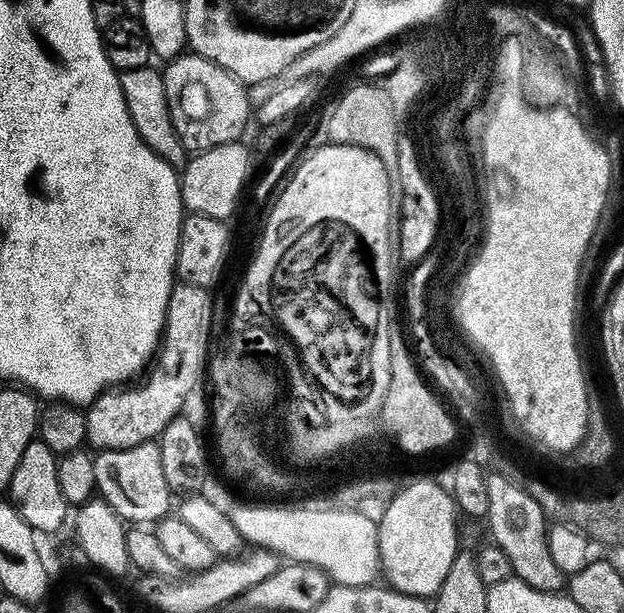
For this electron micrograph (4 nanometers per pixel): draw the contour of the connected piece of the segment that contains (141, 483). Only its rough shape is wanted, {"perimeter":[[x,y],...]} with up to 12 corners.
{"perimeter":[[156,442],[93,456],[95,482],[126,522],[170,515]]}

